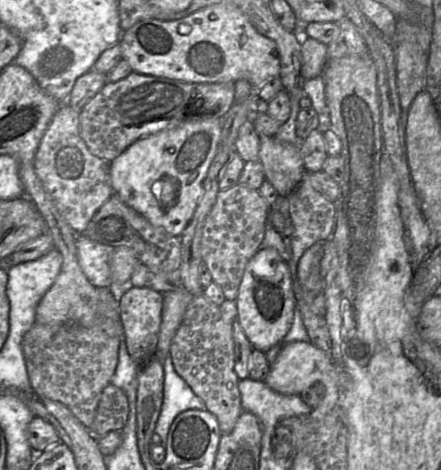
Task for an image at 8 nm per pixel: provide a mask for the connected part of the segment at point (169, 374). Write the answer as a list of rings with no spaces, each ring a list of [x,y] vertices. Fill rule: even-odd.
[[[169,356],[163,357],[164,388],[161,411],[154,433],[161,439],[160,445],[165,446],[171,424],[182,412],[197,409],[206,410],[205,404],[177,374]]]

